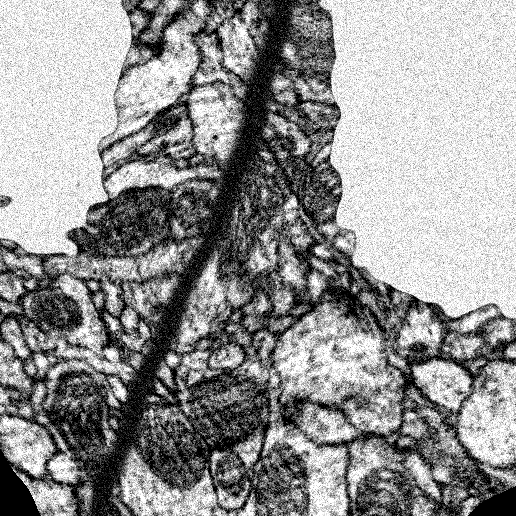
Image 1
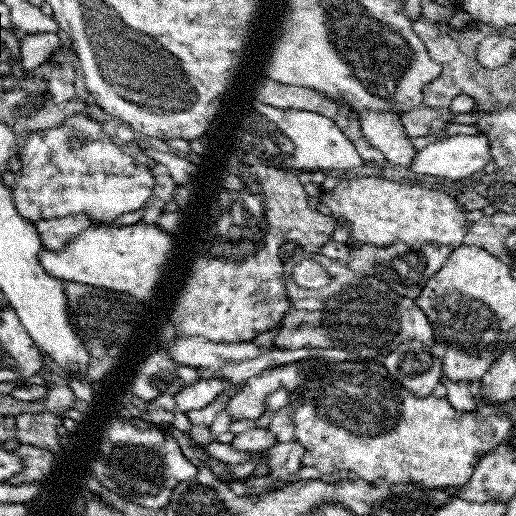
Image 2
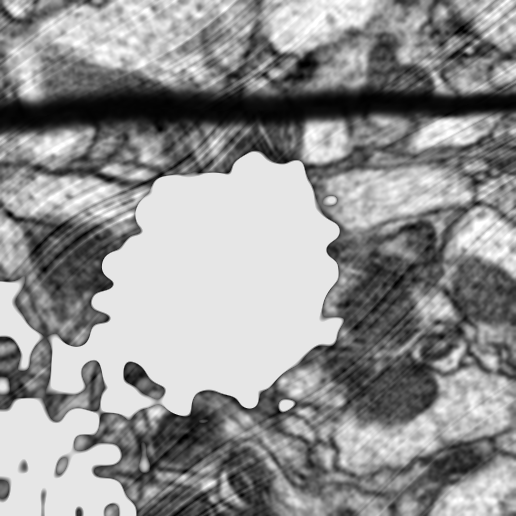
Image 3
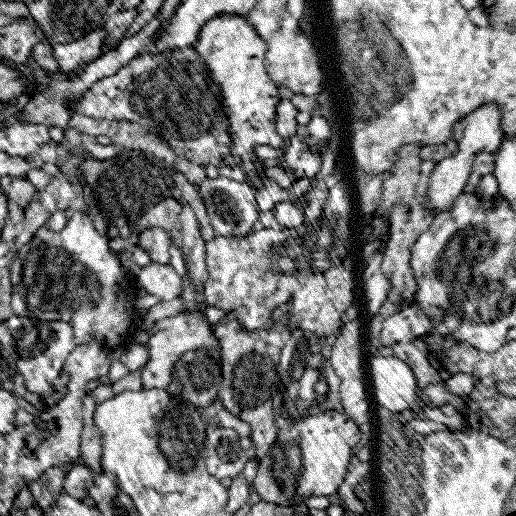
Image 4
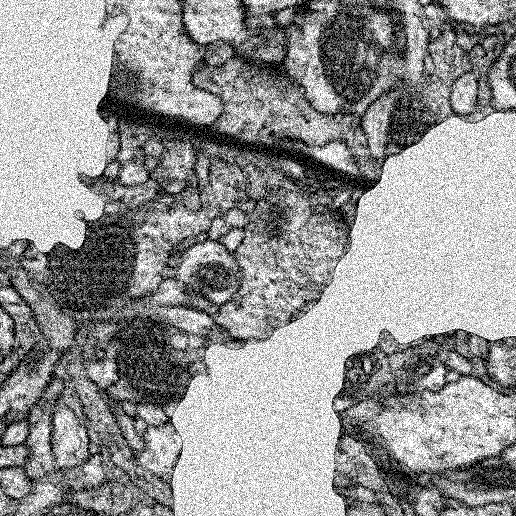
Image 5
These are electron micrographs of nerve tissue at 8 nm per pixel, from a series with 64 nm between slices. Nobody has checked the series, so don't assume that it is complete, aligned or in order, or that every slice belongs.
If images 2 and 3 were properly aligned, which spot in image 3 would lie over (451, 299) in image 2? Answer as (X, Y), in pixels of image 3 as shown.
(469, 269)

